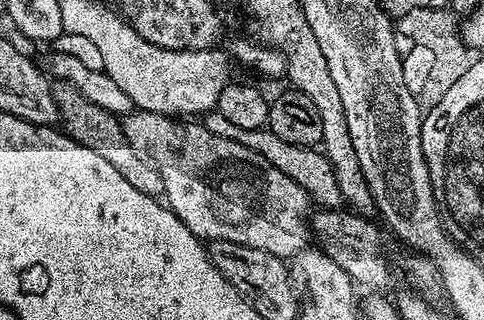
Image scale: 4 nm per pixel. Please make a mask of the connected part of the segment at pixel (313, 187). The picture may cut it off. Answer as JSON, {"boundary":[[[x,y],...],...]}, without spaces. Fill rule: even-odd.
{"boundary":[[[218,112],[208,113],[205,118],[205,125],[209,132],[213,132],[213,136],[225,136],[225,140],[245,144],[245,148],[256,150],[261,156],[265,156],[265,160],[269,160],[277,168],[281,168],[281,172],[285,172],[285,176],[289,176],[297,184],[301,184],[301,188],[305,188],[305,192],[310,194],[316,203],[327,208],[336,205],[339,198],[337,176],[333,174],[333,168],[326,154],[318,149],[298,146],[297,144],[285,144],[275,133],[266,128],[261,130],[237,128],[237,124],[225,120],[225,116],[221,116]]]}

